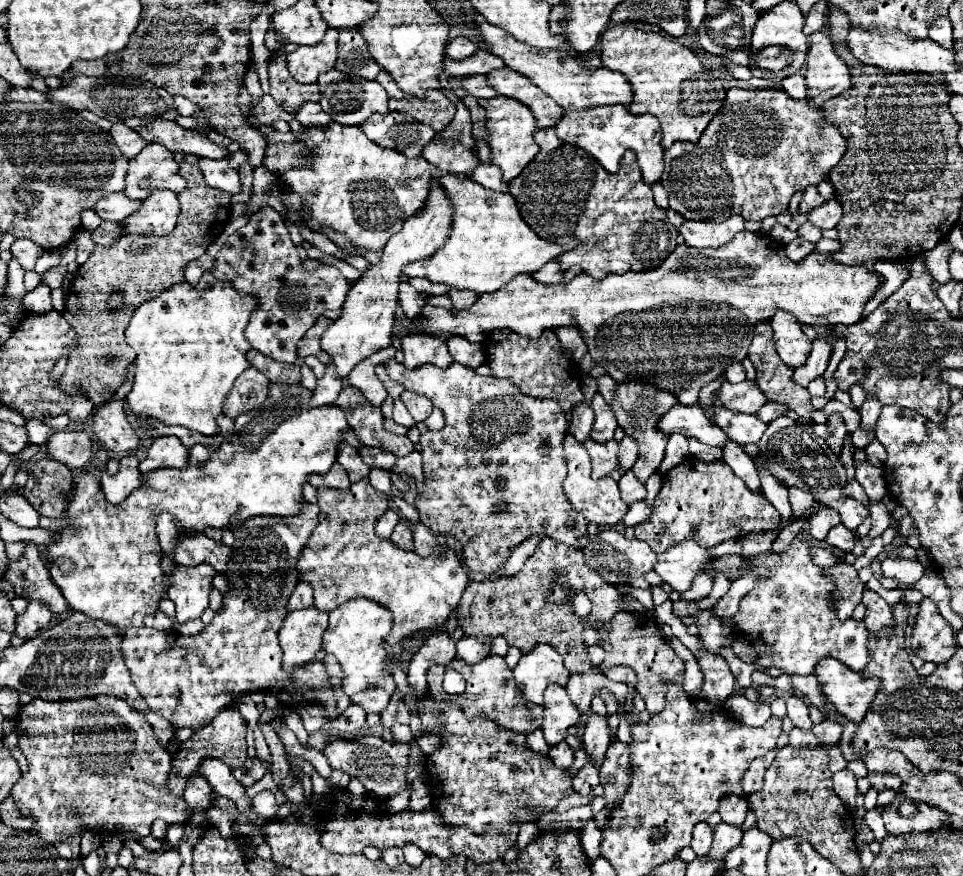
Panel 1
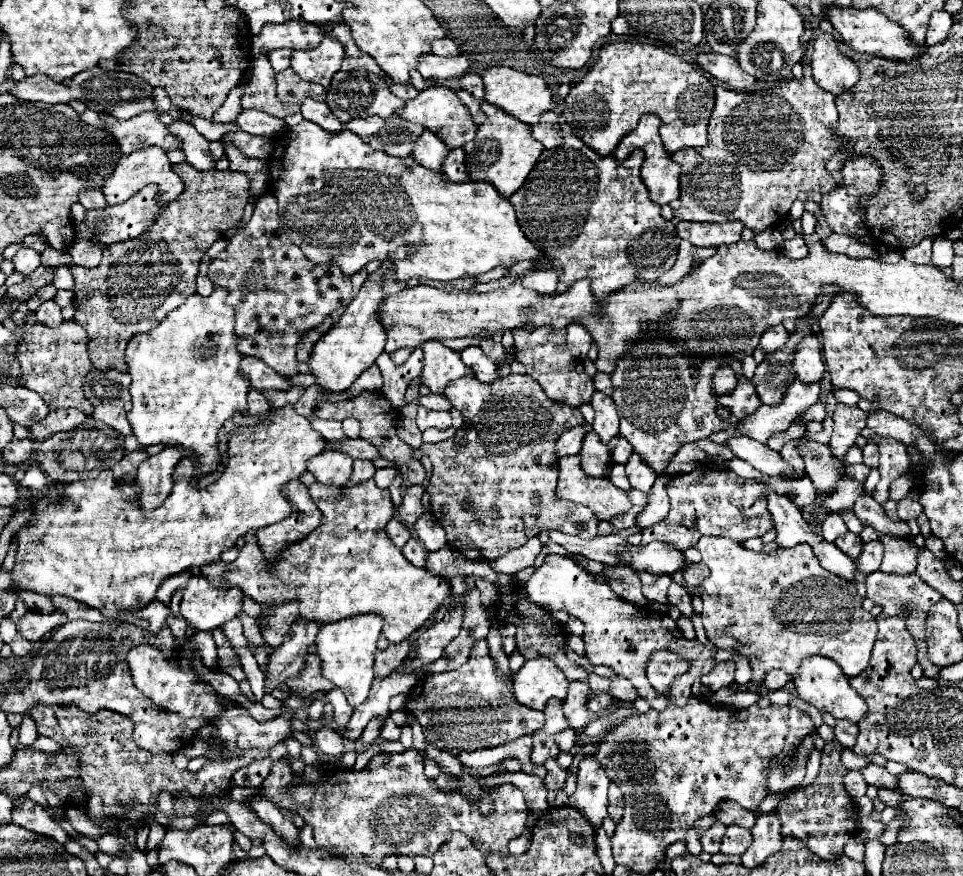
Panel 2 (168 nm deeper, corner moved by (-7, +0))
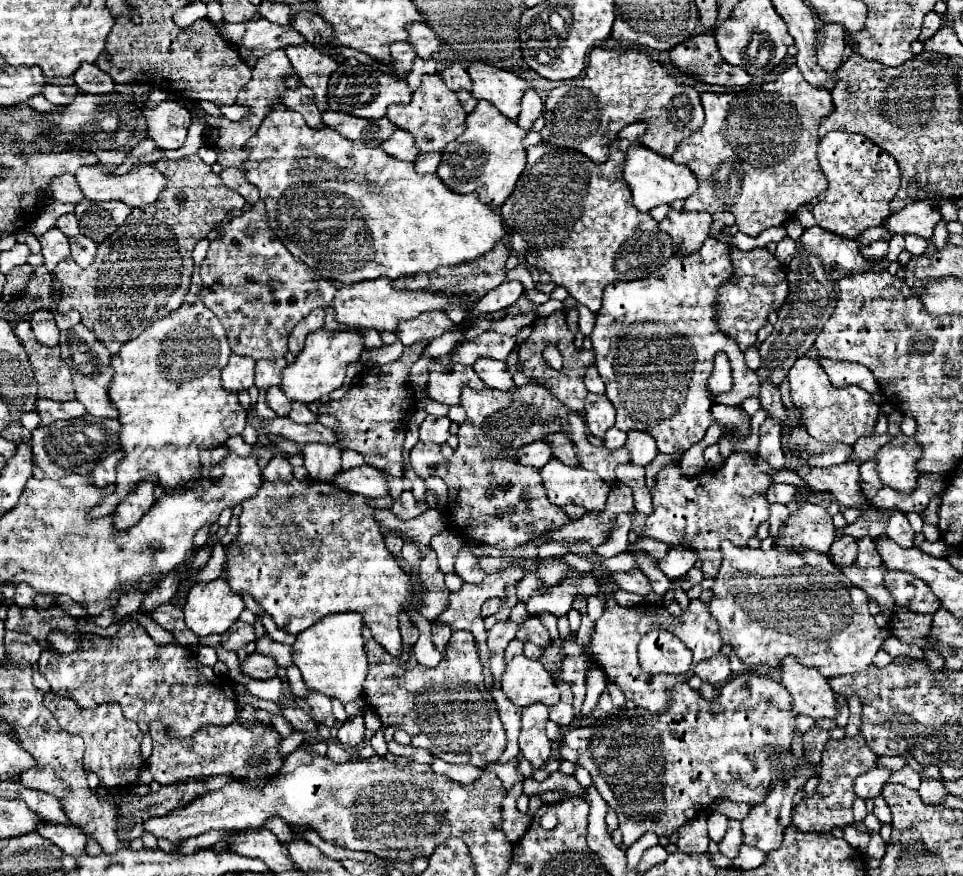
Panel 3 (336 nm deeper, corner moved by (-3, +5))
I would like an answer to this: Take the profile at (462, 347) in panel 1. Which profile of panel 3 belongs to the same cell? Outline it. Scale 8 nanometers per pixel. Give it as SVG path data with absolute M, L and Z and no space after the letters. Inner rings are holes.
M480 358L480 362L474 362L474 370L488 388L496 388L496 390L512 390L514 388L512 374L508 372L506 362L502 362L502 360Z

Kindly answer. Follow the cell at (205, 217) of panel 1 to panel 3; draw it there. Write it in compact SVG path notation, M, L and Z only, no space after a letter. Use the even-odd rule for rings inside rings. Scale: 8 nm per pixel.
M198 154L180 160L160 160L156 162L156 170L168 178L166 190L154 204L134 208L134 212L128 216L128 222L124 222L116 234L98 244L98 254L88 268L80 268L72 258L66 258L56 266L56 276L64 284L64 299L58 306L58 312L80 312L80 322L90 328L96 338L126 338L128 342L154 320L176 310L190 290L190 276L194 268L192 250L196 242L206 238L208 232L218 222L222 222L232 208L242 208L246 204L240 194L228 190L228 186L220 182L218 174L212 172L212 166L202 162ZM178 192L184 194L184 200L178 198Z

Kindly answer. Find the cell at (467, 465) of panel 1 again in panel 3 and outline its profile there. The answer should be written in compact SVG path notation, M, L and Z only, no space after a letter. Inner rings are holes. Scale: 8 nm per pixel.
M524 384L506 392L492 388L476 392L464 386L460 406L466 410L466 420L458 428L460 444L454 454L445 458L437 444L418 442L410 450L410 462L412 470L422 480L434 476L448 484L448 504L444 508L448 528L468 544L480 542L494 548L514 548L544 532L560 530L572 522L564 508L546 498L540 470L534 466L524 466L512 456L506 456L508 448L516 448L508 444L510 438L516 442L526 440L528 436L546 436L564 427L576 446L579 464L586 470L599 473L599 477L609 484L616 481L614 466L630 460L626 448L608 449L590 444L584 418L576 412L570 412L538 384ZM569 424L574 424L574 428L570 428ZM488 478L496 478L496 482L488 482Z

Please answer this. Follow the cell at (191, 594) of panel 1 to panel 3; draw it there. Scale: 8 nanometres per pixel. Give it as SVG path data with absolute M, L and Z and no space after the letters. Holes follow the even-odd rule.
M218 578L194 584L182 610L186 626L194 634L224 634L244 610L244 600L240 594L230 592L224 578Z

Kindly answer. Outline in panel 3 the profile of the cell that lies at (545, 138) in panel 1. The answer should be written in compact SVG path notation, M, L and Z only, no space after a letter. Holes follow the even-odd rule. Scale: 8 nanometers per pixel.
M526 90L524 92L524 96L522 96L522 112L520 112L520 116L518 116L518 126L522 126L526 132L530 132L532 130L532 126L534 126L534 122L540 118L540 114L542 114L542 98L538 96L538 92L536 90Z

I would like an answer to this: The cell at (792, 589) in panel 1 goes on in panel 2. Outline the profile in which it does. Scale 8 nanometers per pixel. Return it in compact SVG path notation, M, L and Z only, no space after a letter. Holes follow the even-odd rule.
M704 537L698 543L698 551L710 569L710 577L700 585L703 597L701 618L706 635L718 649L734 649L748 657L754 671L754 683L760 683L772 669L782 669L788 675L794 675L800 661L808 655L822 655L836 661L846 677L856 677L868 667L878 633L876 619L862 609L862 597L858 595L856 585L824 571L812 547L800 543L794 549L754 553L732 539Z

